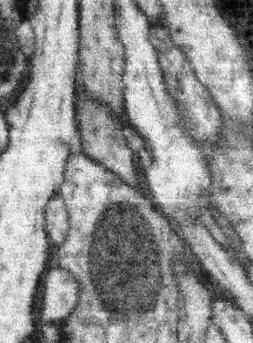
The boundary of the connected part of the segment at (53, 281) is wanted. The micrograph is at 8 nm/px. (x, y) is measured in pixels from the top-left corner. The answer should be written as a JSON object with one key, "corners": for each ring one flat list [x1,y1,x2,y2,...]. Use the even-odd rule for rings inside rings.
{"corners":[[51,268,41,283,41,297,33,312,33,327,57,323,75,305,75,282,63,270]]}

